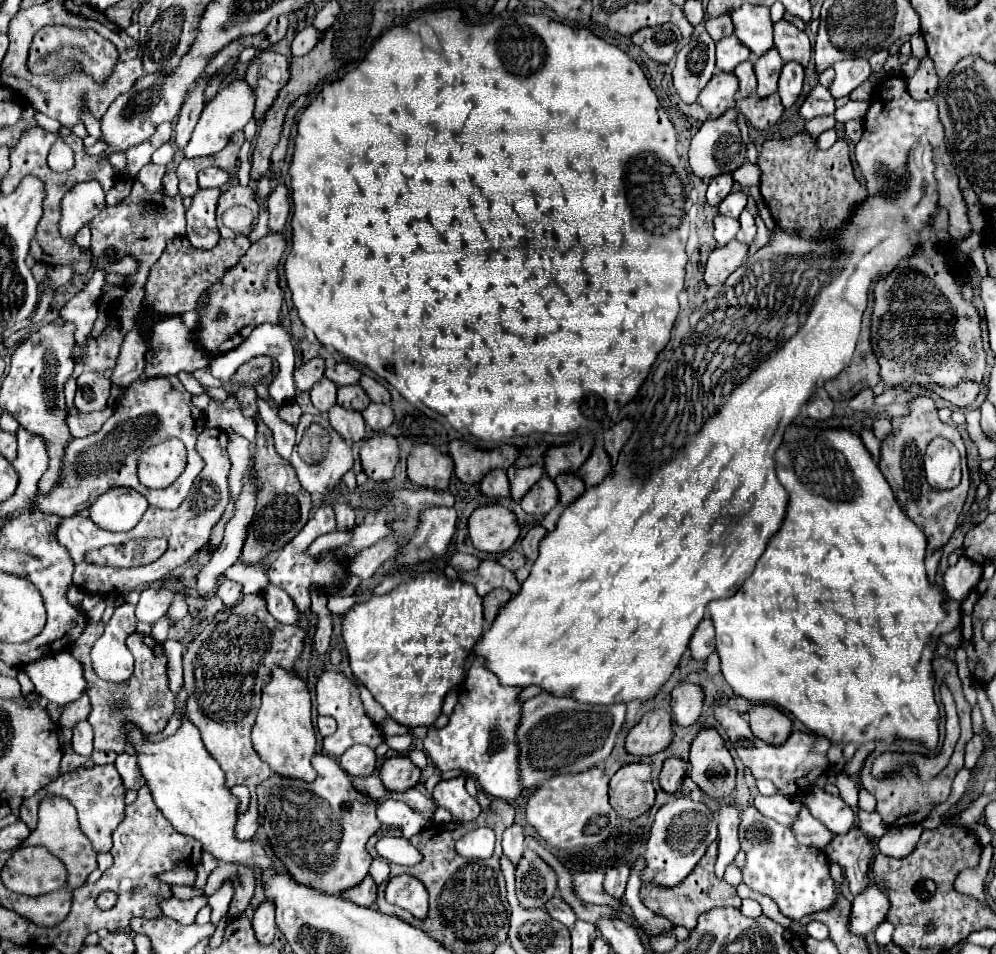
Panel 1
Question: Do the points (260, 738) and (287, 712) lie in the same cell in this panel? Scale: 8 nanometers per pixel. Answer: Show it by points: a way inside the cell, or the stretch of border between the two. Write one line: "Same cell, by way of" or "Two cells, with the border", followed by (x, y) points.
Same cell, by way of (286, 712)

